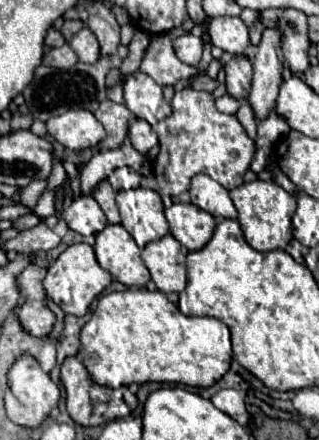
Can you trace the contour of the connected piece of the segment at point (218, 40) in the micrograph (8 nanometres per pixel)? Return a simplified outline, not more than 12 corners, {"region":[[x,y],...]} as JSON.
{"region":[[215,17],[211,43],[229,53],[249,47],[241,17]]}

